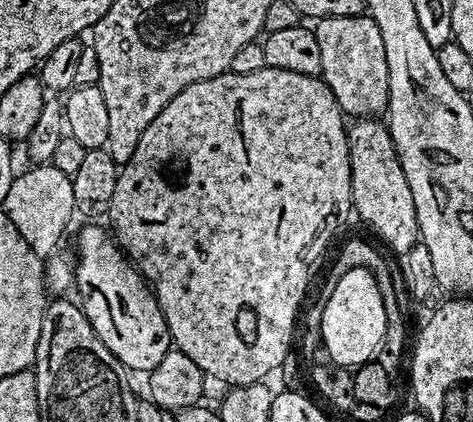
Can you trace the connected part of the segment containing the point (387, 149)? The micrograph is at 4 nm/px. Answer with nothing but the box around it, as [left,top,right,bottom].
[348,119,420,255]

